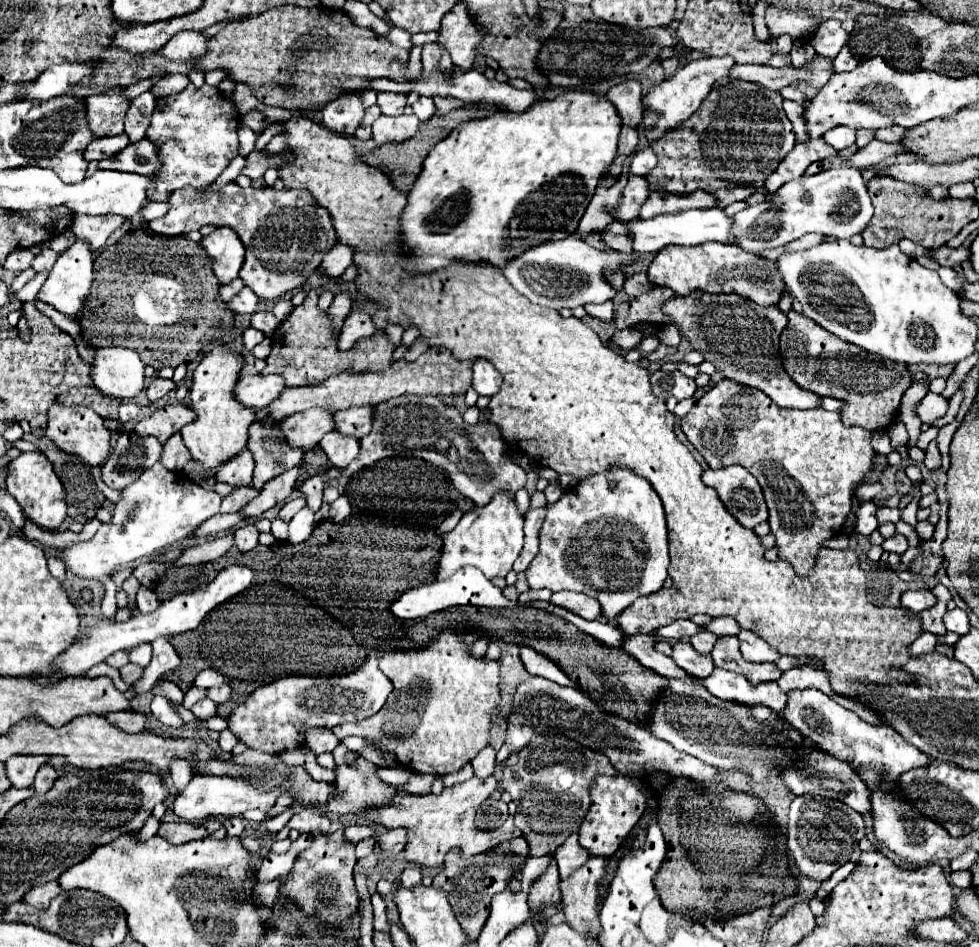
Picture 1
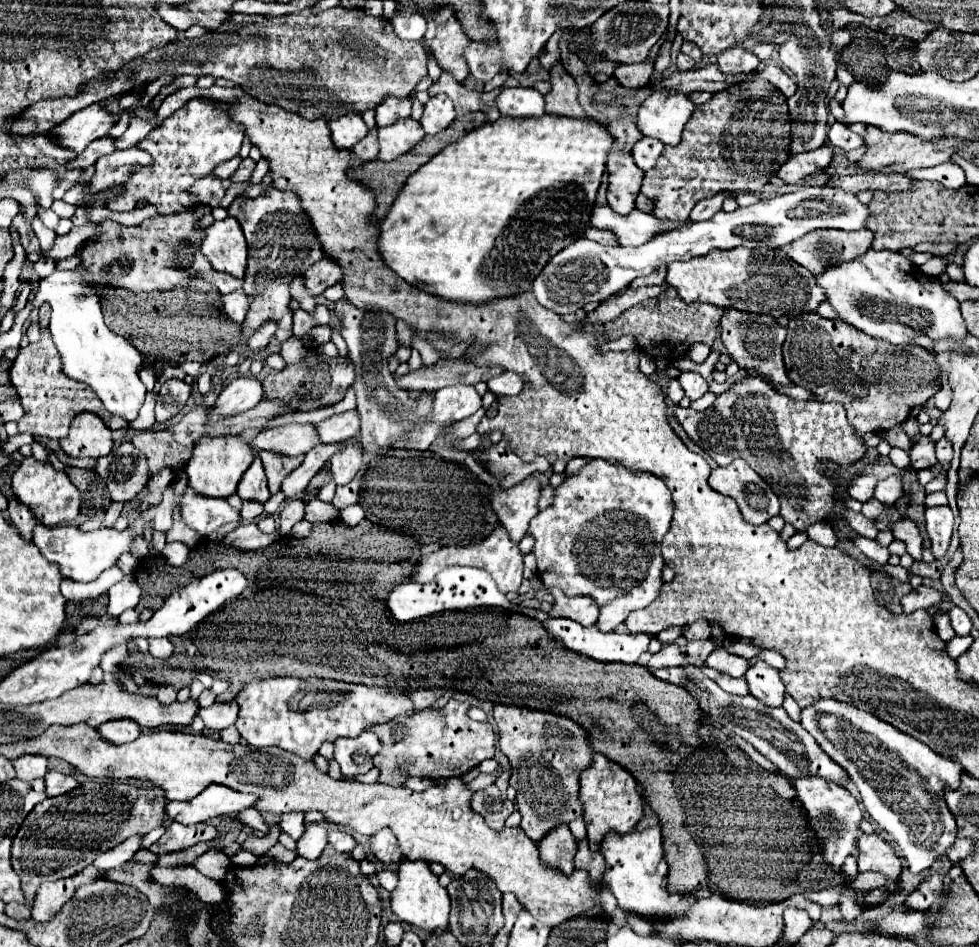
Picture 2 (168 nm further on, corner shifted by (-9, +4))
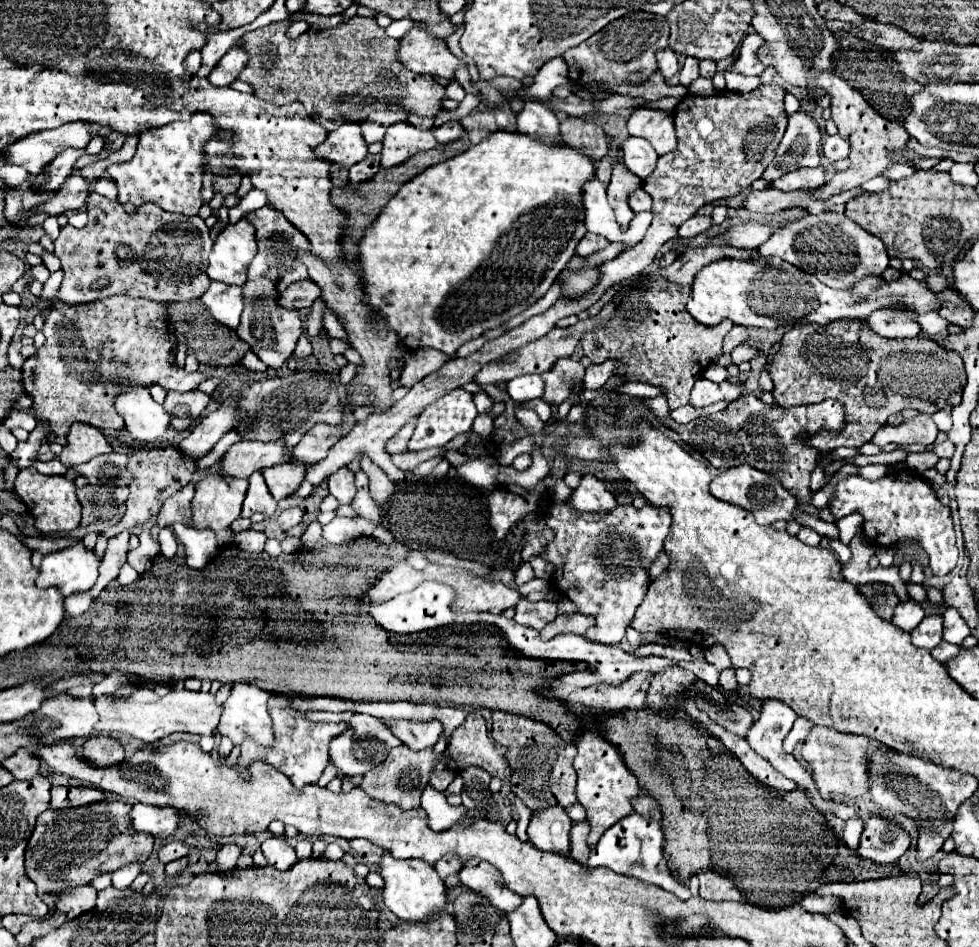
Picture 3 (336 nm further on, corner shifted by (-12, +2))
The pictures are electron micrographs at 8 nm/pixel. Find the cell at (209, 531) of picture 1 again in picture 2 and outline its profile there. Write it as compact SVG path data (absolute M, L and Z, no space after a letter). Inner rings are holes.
M282 491L272 495L270 499L263 505L264 512L271 515L277 512L285 501L286 497Z

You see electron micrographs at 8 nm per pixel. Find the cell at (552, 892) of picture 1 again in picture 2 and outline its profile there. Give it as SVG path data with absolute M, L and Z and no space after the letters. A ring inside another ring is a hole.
M558 826L554 828L540 844L540 858L548 866L558 868L562 874L572 874L574 872L574 854L576 854L576 840L570 834L568 826Z

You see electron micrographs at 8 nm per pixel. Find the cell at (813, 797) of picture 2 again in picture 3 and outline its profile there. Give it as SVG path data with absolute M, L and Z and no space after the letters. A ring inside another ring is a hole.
M765 700L765 702L763 702L763 708L761 708L759 720L757 720L757 722L749 728L749 732L747 732L747 742L751 744L751 748L753 748L761 758L765 758L769 764L773 764L773 768L775 768L777 772L781 772L783 776L795 780L795 782L799 784L799 788L809 794L809 798L811 798L811 802L817 806L817 810L829 820L829 818L831 818L831 806L835 806L835 802L825 802L825 800L821 800L821 796L819 796L819 792L817 792L817 788L815 788L815 784L813 784L813 780L811 780L811 772L807 772L791 754L785 754L783 748L781 748L783 738L789 734L795 718L797 718L797 714L795 714L789 706L785 706L783 702L779 702L779 700Z

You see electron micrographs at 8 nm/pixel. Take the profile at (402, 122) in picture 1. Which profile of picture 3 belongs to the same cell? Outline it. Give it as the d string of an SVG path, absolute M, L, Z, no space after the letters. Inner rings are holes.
M397 122L387 128L381 152L381 168L399 166L413 154L431 148L437 148L437 140L431 130L421 130L407 122Z

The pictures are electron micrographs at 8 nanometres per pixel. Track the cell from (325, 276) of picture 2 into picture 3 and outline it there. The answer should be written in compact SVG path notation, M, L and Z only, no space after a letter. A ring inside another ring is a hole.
M301 280L291 284L285 292L277 294L277 302L283 304L283 308L309 308L317 298L321 296L321 290L311 280Z

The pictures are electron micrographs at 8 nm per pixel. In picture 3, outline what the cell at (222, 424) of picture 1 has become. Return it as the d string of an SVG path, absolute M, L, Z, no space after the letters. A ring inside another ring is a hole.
M207 474L195 490L195 498L191 504L191 520L187 522L187 526L191 528L209 528L215 532L217 536L217 544L225 546L233 542L233 534L231 534L231 522L239 518L241 514L241 504L243 498L247 494L247 480L245 478L229 478L229 476L221 476L221 474Z

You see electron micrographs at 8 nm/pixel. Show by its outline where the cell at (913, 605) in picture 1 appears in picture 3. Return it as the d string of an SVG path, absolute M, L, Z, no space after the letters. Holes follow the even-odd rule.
M907 600L907 602L901 602L895 612L893 612L893 620L891 624L895 624L897 628L905 630L905 632L911 632L921 620L923 620L923 608L921 604L917 604L915 600Z

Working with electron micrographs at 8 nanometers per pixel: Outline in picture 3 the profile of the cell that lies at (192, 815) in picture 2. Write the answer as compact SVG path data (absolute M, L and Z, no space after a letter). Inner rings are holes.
M133 804L131 812L131 830L135 834L151 834L155 838L167 838L179 826L179 820L185 818L181 812L173 808L157 808L149 804Z

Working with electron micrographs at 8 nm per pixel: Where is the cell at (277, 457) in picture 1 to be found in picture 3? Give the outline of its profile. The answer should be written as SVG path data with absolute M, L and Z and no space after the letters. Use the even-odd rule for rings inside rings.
M285 462L285 464L277 464L273 468L265 468L261 470L265 484L271 492L271 496L275 500L283 500L289 498L297 492L297 488L301 486L303 478L305 478L305 466L303 464L293 464L293 462Z

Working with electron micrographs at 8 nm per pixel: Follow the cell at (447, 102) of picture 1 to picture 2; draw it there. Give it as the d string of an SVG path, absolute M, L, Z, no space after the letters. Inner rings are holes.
M446 70L440 74L440 78L430 86L428 94L434 96L434 94L448 94L454 102L454 110L458 116L464 116L468 112L476 112L478 108L484 110L486 106L486 100L494 100L494 96L498 94L498 90L494 92L482 92L482 90L476 90L472 86L466 86L458 80L454 80L452 74L448 74Z

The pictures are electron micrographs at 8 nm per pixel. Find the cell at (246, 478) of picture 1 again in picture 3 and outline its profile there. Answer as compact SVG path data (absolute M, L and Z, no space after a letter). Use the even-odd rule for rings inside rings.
M255 472L249 478L249 490L247 490L247 498L243 502L243 518L249 518L255 512L261 512L265 518L271 518L275 514L277 502L273 500L273 496L269 496L269 490L265 486L263 474Z

